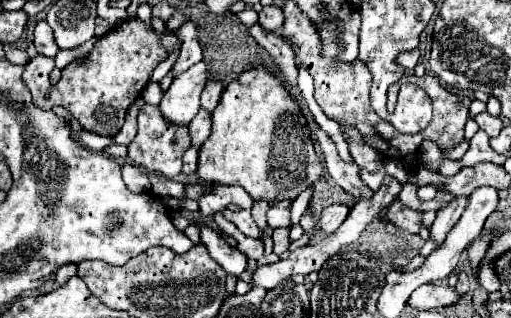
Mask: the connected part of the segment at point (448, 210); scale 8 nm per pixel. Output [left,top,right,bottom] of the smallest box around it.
[430,196,468,246]

